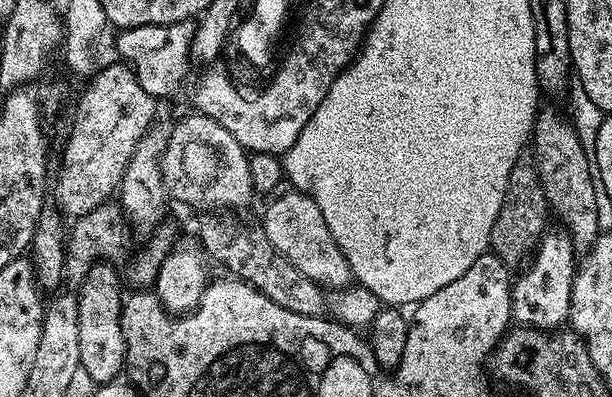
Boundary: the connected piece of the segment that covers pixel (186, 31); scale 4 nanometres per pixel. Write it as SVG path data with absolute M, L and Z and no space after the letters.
M190 20L176 24L154 24L124 28L118 33L115 48L119 51L118 59L134 68L139 85L150 96L162 98L179 88L179 83L187 76L187 60L191 56L191 39L195 37L196 25Z

